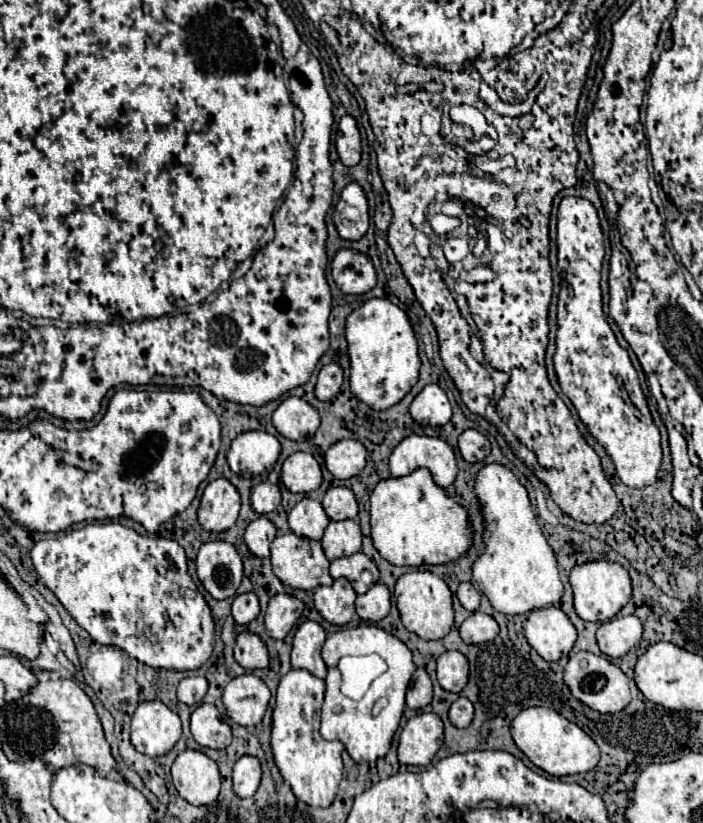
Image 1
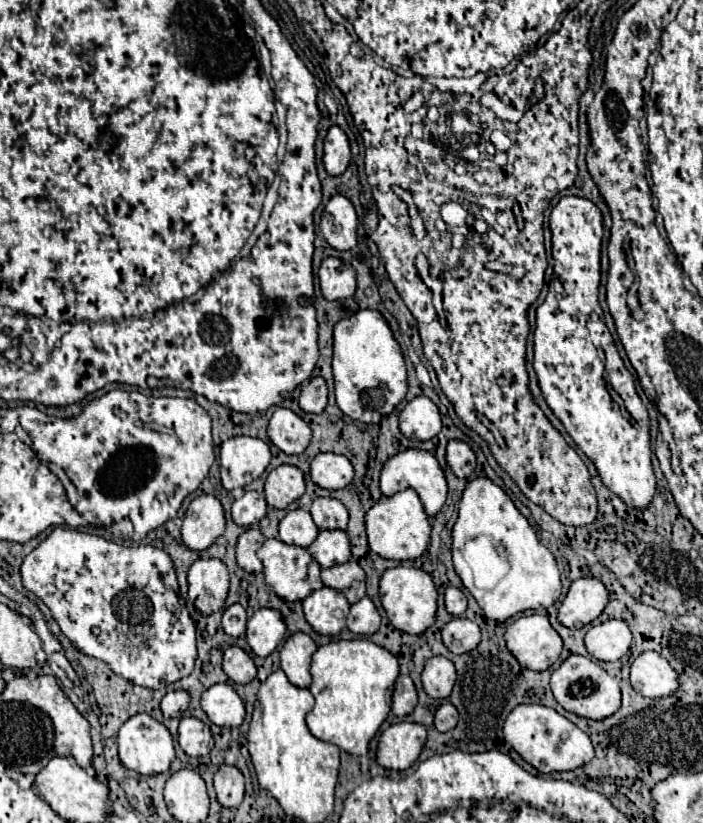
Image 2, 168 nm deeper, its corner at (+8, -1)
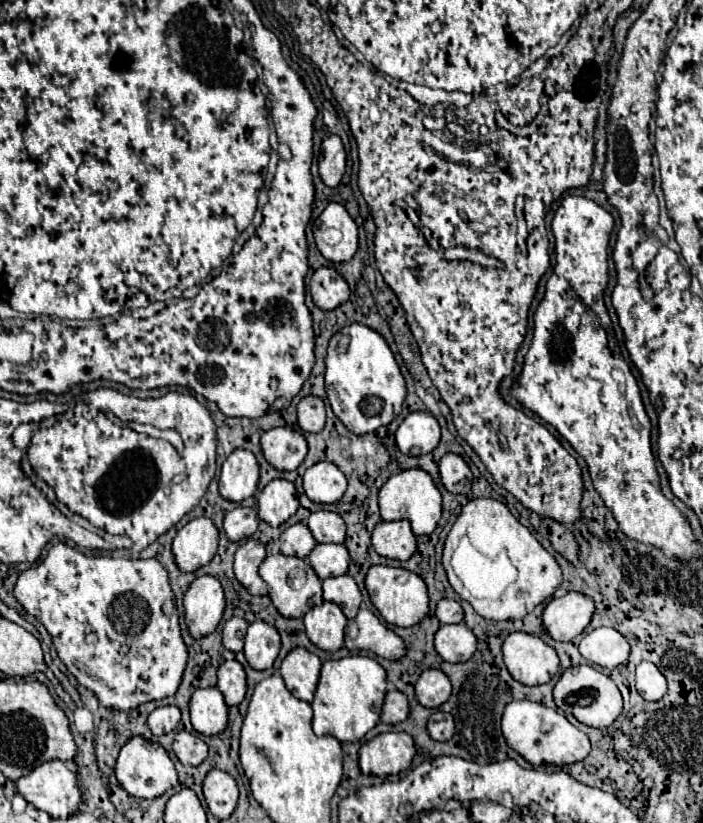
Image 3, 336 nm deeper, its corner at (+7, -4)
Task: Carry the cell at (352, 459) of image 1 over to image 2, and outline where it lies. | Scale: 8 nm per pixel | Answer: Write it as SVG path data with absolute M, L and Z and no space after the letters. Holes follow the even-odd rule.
M320 453L312 459L310 477L318 487L336 491L336 489L344 489L352 481L354 469L350 461L342 455Z

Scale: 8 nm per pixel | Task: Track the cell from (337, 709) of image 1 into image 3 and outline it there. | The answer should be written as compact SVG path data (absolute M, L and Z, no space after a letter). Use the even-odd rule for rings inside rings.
M353 654L339 660L323 662L313 706L313 732L333 736L339 742L359 742L379 722L387 692L387 672L371 656Z

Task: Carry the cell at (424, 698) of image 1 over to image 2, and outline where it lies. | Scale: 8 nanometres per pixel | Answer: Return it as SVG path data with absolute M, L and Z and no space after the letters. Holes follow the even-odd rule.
M400 675L394 685L394 695L392 695L392 713L396 717L406 717L418 703L418 695L414 689L414 683L408 675Z

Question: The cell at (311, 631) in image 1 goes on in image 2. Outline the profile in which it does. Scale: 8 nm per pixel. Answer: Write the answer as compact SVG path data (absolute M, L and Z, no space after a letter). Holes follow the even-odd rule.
M296 633L290 635L284 647L280 649L280 661L282 661L282 671L286 673L288 681L296 687L308 687L312 681L310 675L310 661L312 655L316 653L316 643L304 635Z

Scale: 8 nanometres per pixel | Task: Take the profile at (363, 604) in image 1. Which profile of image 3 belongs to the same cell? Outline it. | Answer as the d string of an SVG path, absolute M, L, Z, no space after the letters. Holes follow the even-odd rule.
M359 610L345 628L345 646L349 650L371 650L381 658L399 660L403 656L403 640L395 636L371 610Z

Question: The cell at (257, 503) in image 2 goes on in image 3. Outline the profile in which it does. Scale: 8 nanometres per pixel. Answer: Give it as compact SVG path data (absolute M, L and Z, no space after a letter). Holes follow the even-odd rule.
M237 506L235 510L227 512L223 528L229 540L233 542L241 542L247 540L259 526L259 516L257 516L257 508L251 506Z

